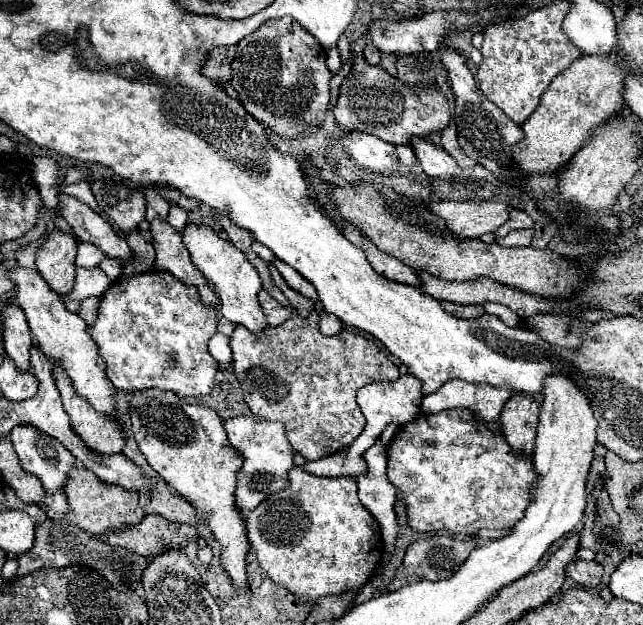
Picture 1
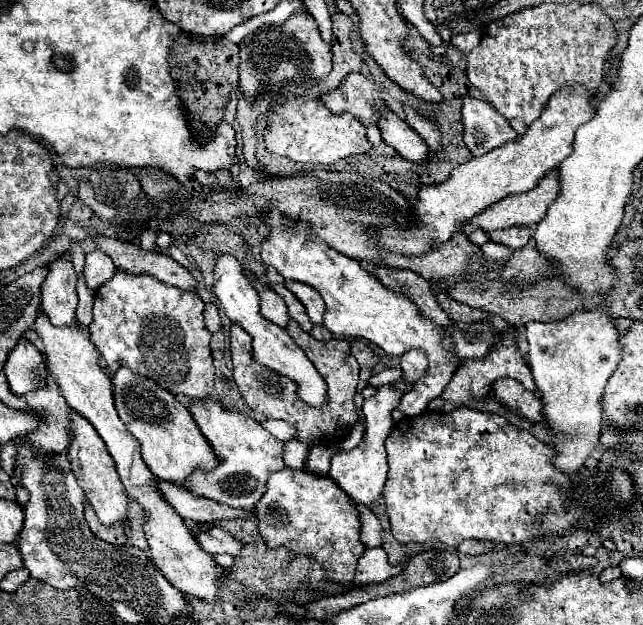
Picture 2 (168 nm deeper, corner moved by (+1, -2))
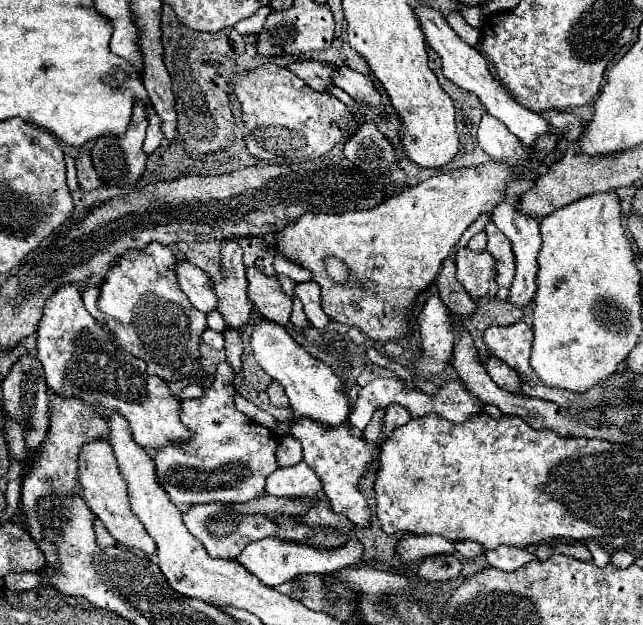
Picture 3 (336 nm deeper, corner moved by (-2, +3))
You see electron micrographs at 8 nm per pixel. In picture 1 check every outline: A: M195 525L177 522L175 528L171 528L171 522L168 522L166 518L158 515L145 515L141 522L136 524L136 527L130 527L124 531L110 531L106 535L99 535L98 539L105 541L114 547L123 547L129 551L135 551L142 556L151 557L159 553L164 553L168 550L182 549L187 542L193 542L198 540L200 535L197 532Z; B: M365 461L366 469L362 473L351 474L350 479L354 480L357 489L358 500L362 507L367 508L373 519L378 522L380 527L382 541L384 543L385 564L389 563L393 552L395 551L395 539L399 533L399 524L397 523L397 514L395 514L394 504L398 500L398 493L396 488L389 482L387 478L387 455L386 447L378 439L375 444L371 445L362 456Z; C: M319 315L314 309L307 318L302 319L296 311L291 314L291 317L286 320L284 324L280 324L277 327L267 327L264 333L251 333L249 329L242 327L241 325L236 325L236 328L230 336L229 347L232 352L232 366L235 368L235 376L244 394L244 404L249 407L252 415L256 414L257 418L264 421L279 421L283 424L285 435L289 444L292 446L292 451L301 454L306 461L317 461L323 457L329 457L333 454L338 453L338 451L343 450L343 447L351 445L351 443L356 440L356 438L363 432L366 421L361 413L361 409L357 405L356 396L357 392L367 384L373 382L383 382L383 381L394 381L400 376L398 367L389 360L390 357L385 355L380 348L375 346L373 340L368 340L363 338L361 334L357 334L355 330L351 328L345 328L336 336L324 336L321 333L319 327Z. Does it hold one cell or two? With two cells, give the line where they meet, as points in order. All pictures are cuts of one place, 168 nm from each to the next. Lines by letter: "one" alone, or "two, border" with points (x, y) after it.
A: one
B: one
C: one

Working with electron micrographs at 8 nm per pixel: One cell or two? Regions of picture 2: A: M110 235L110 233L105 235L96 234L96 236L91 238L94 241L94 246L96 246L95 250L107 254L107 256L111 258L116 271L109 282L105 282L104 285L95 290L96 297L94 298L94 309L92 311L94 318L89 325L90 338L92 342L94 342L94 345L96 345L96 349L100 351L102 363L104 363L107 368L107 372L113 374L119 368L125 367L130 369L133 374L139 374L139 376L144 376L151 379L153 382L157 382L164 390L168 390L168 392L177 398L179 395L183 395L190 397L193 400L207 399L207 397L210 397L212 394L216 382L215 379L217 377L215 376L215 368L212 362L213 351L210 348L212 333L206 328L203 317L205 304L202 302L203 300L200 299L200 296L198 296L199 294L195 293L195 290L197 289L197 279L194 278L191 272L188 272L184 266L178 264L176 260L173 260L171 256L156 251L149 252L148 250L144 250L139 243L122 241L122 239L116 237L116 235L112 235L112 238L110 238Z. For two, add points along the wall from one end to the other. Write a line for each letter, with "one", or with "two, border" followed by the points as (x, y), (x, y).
A: two, border (116, 270), (121, 269), (136, 274), (151, 274), (165, 283), (194, 292)

